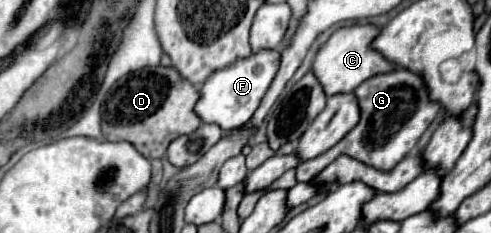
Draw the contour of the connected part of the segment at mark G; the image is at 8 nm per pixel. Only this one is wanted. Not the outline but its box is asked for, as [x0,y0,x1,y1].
[297,67,441,181]

